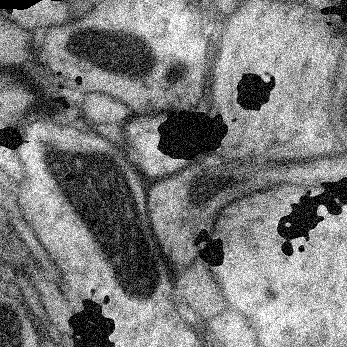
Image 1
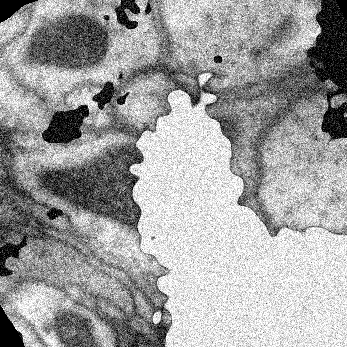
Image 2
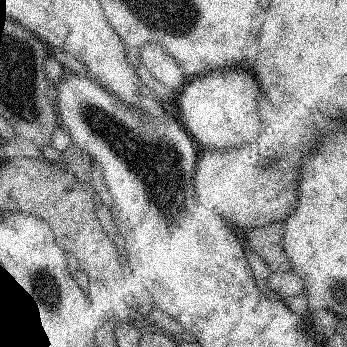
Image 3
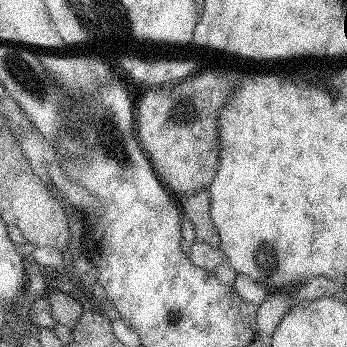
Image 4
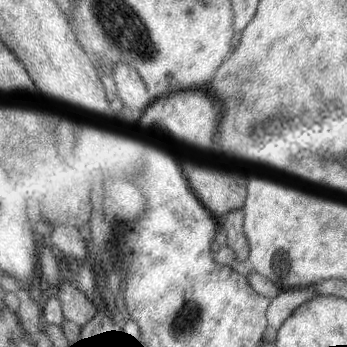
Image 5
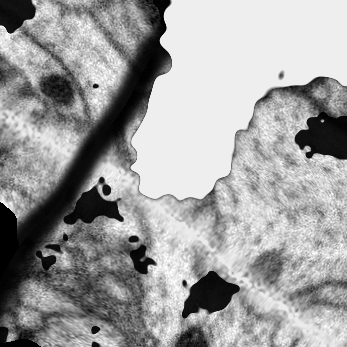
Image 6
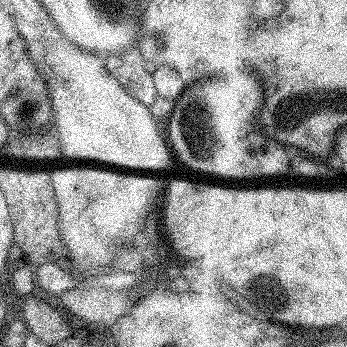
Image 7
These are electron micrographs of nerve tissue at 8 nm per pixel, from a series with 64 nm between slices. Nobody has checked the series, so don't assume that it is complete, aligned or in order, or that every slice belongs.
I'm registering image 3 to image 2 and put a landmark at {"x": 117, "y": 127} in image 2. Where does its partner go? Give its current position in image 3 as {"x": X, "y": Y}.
{"x": 177, "y": 116}

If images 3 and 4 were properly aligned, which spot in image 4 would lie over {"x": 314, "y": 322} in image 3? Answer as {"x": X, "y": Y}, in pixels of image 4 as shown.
{"x": 242, "y": 296}

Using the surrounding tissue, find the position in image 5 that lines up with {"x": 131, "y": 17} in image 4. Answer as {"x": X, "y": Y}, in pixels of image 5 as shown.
{"x": 156, "y": 41}

